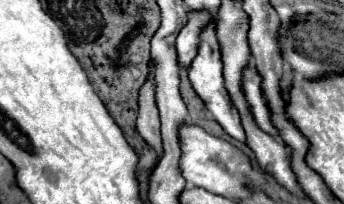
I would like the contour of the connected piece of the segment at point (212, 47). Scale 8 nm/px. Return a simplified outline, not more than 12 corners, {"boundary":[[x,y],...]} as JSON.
{"boundary":[[214,22],[200,34],[190,82],[238,142],[244,130],[222,78]]}

